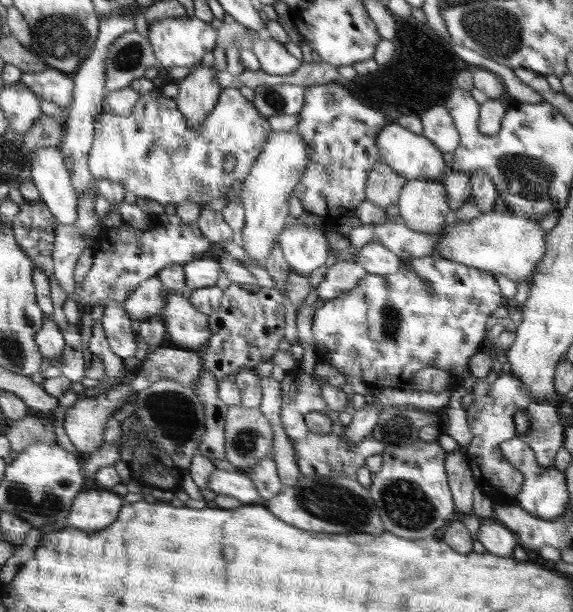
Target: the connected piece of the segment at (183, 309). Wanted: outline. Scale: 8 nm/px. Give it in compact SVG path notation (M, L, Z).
M169 291L166 303L164 303L164 312L160 319L165 324L170 340L181 347L200 352L210 338L209 316L198 312L189 302L187 294Z

